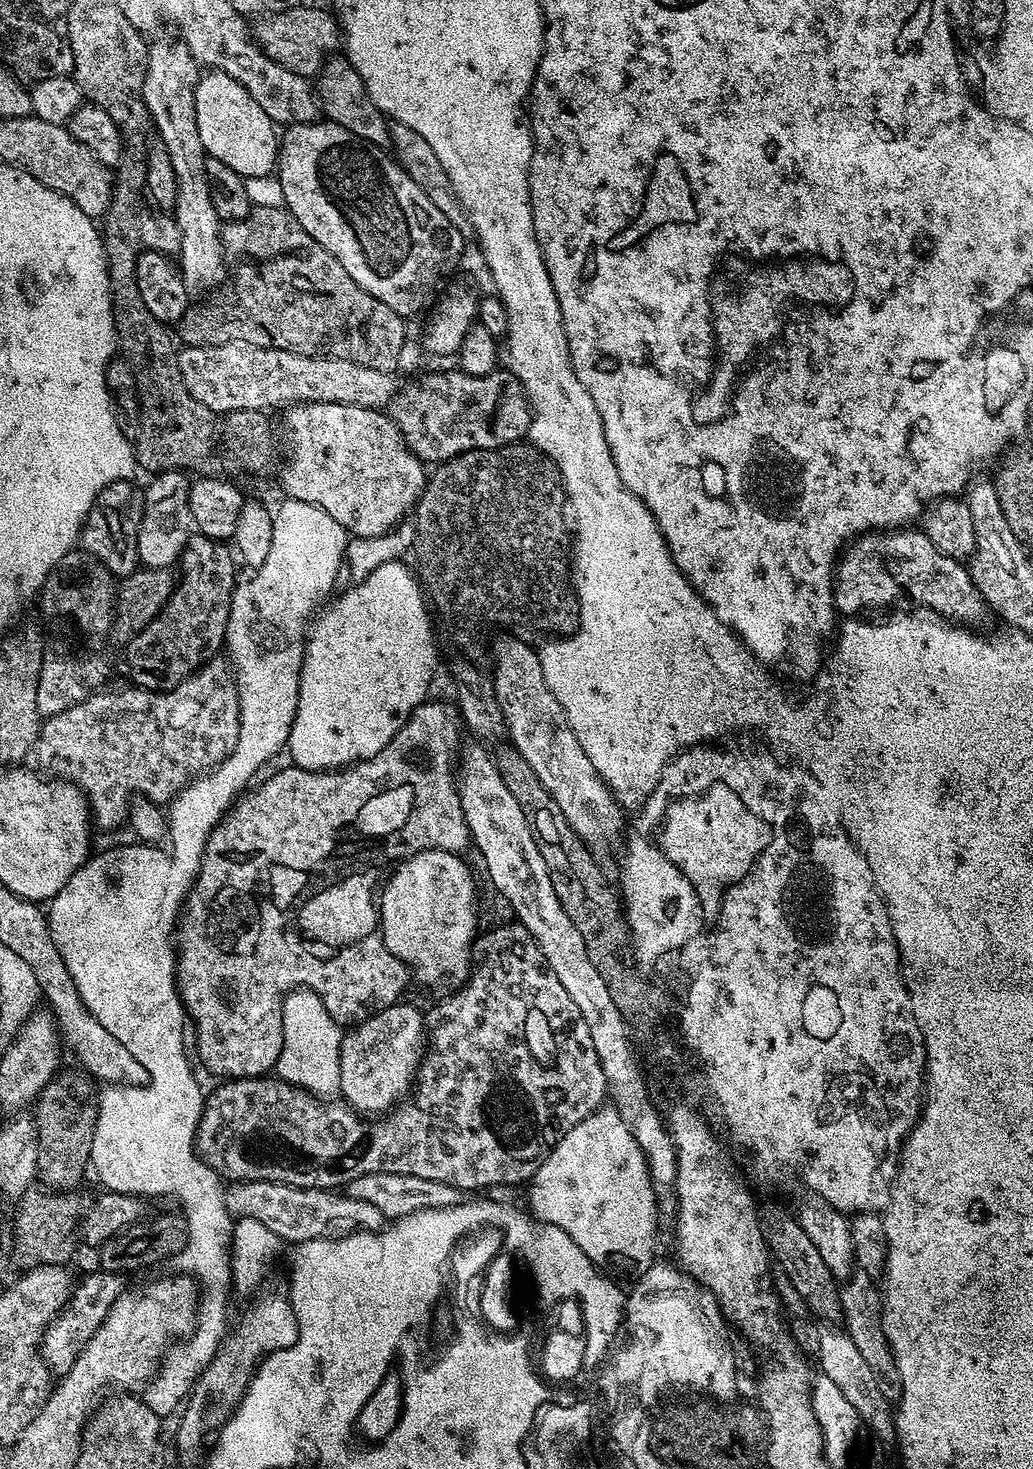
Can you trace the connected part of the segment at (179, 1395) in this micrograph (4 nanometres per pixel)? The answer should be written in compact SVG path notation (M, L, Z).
M220 1184L216 1187L216 1200L212 1204L204 1204L200 1208L192 1208L189 1204L183 1205L182 1210L194 1210L188 1218L188 1241L184 1249L174 1257L179 1271L185 1276L192 1277L200 1286L200 1307L196 1313L196 1323L190 1335L183 1342L176 1342L169 1347L162 1360L162 1367L157 1375L153 1376L142 1389L142 1399L154 1414L161 1418L167 1418L172 1411L175 1413L187 1401L192 1385L196 1383L201 1372L216 1356L216 1352L223 1344L228 1324L228 1291L233 1291L234 1281L232 1278L232 1226L234 1217L224 1205L224 1188Z

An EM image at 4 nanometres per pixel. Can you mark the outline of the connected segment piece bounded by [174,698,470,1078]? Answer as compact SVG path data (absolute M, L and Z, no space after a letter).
M435 698L425 700L412 711L412 717L404 723L402 730L398 730L398 734L394 734L394 738L390 738L390 742L386 742L386 746L382 746L382 750L378 750L378 754L374 754L368 760L357 760L355 764L347 765L339 770L321 770L319 772L287 766L288 768L282 769L281 772L274 773L265 784L257 783L255 785L256 792L249 791L247 794L241 795L238 802L233 803L232 807L224 813L223 818L216 824L216 828L210 834L204 847L204 856L200 859L200 868L196 872L196 878L192 881L192 887L188 889L188 895L184 898L182 911L178 917L178 927L174 933L176 990L180 994L180 1003L184 1006L191 1027L192 1024L196 1027L196 1052L200 1055L205 1070L220 1076L216 1078L266 1076L275 1069L278 1054L282 1054L284 997L289 992L293 992L295 988L309 988L310 991L318 993L326 1010L341 1026L366 1020L368 1017L386 1010L391 1004L397 1003L403 997L400 995L403 994L408 980L410 984L410 969L397 956L388 952L388 948L384 945L383 935L375 934L376 936L368 936L365 940L358 941L357 944L348 944L341 952L333 951L329 960L312 960L312 956L308 956L308 952L304 952L304 944L300 944L300 940L296 940L296 936L292 936L292 932L288 932L288 928L284 928L284 920L280 920L280 912L276 912L276 908L272 908L272 904L268 904L268 900L264 900L264 892L268 892L268 872L272 872L272 864L280 864L280 872L296 872L296 868L300 868L300 872L308 872L308 868L316 868L316 864L320 864L320 860L324 860L324 856L328 856L328 852L332 852L332 844L336 844L336 840L340 840L340 836L348 836L348 832L392 832L392 836L404 836L404 820L408 820L408 816L412 816L412 820L440 820L440 824L444 824L444 849L457 854L463 853L465 851L463 848L469 847L470 837L460 805L458 776L454 771L454 757L458 752L456 735L462 732L462 724L457 713L451 707L449 708L444 704L439 704Z

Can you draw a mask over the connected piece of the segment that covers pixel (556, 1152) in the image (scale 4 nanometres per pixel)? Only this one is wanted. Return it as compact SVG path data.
M601 1107L600 1111L590 1114L585 1120L578 1122L578 1126L569 1130L548 1153L540 1169L532 1175L530 1187L532 1187L532 1193L529 1194L528 1200L532 1203L531 1215L539 1221L554 1223L561 1227L582 1248L582 1253L586 1254L587 1258L601 1269L617 1268L620 1272L634 1271L633 1273L635 1273L653 1263L652 1251L656 1248L656 1195L658 1192L652 1183L652 1177L648 1175L648 1163L644 1160L642 1150L636 1145L635 1138L630 1134L630 1130L624 1124L624 1120L621 1119L620 1113L616 1111L615 1107Z

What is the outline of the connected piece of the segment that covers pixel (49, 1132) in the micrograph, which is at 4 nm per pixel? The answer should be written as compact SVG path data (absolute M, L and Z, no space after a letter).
M57 1071L49 1084L40 1091L34 1101L34 1119L36 1121L36 1137L38 1138L38 1162L36 1171L38 1180L49 1190L72 1190L79 1184L84 1171L89 1171L92 1158L92 1139L96 1129L96 1109L98 1107L97 1089L92 1089L93 1081L83 1071Z

